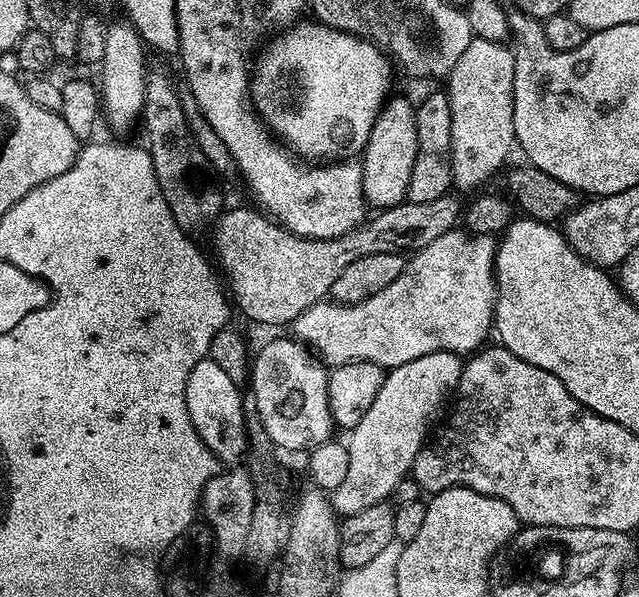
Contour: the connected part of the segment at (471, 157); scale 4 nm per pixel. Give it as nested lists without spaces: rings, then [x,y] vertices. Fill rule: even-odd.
[[[474,38],[469,42],[469,46],[465,50],[465,54],[461,54],[461,58],[457,60],[457,66],[453,66],[451,75],[446,77],[445,91],[449,98],[449,106],[451,107],[451,178],[456,189],[458,188],[479,188],[503,163],[507,160],[507,155],[511,152],[511,147],[516,147],[515,127],[513,126],[513,114],[515,113],[515,103],[513,102],[513,62],[515,61],[515,53],[506,43],[498,44],[497,42],[489,42],[488,40],[476,40]]]

